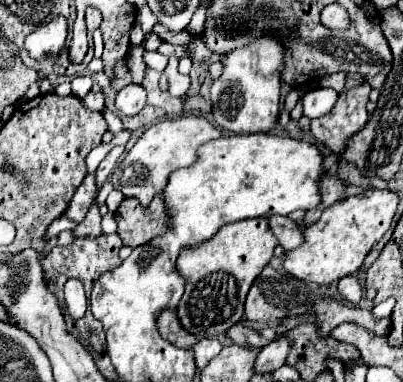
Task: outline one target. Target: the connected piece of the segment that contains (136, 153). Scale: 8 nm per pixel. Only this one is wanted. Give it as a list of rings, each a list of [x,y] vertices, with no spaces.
[[[182,115],[176,119],[166,119],[150,129],[146,129],[126,157],[114,167],[112,183],[114,189],[122,191],[126,197],[136,197],[144,207],[152,201],[156,193],[162,193],[168,185],[168,175],[180,167],[188,167],[198,159],[198,147],[220,137],[222,131],[216,129],[202,115]]]

